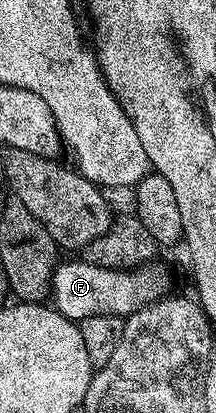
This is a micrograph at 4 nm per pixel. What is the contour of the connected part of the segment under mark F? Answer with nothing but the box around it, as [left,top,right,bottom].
[51,260,170,320]

